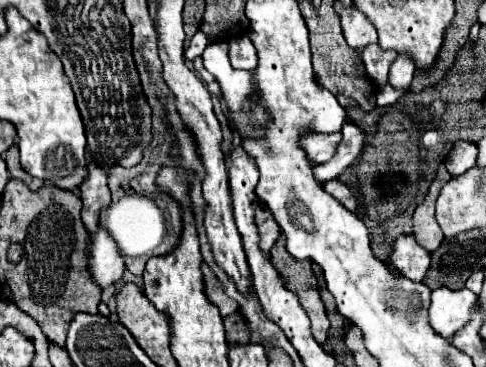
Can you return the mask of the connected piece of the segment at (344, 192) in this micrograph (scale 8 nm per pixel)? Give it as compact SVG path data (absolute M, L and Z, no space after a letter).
M335 178L335 180L325 182L325 190L329 194L333 194L337 200L341 200L341 204L345 204L345 208L357 212L357 200L355 200L355 196L353 196L353 192L351 192L351 188L347 184L343 184L343 182L339 182Z

